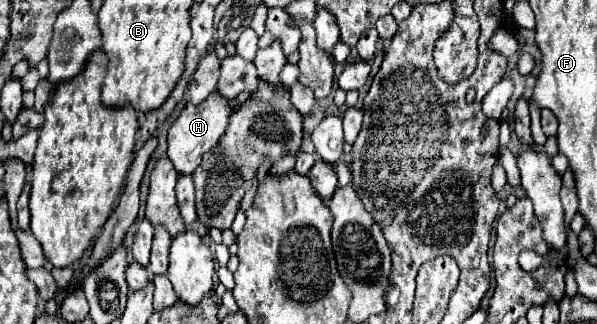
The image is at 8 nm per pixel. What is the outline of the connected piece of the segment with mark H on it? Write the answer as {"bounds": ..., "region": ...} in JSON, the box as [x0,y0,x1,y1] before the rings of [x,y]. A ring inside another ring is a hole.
{"bounds":[168,90,234,174],"region":[[[214,90],[214,94],[210,94],[210,98],[206,98],[206,102],[200,102],[198,106],[190,102],[184,106],[178,120],[168,132],[168,158],[172,160],[178,174],[192,174],[200,166],[202,156],[220,142],[222,134],[226,134],[230,112],[234,110],[228,104],[228,98],[222,96],[218,90]]]}

